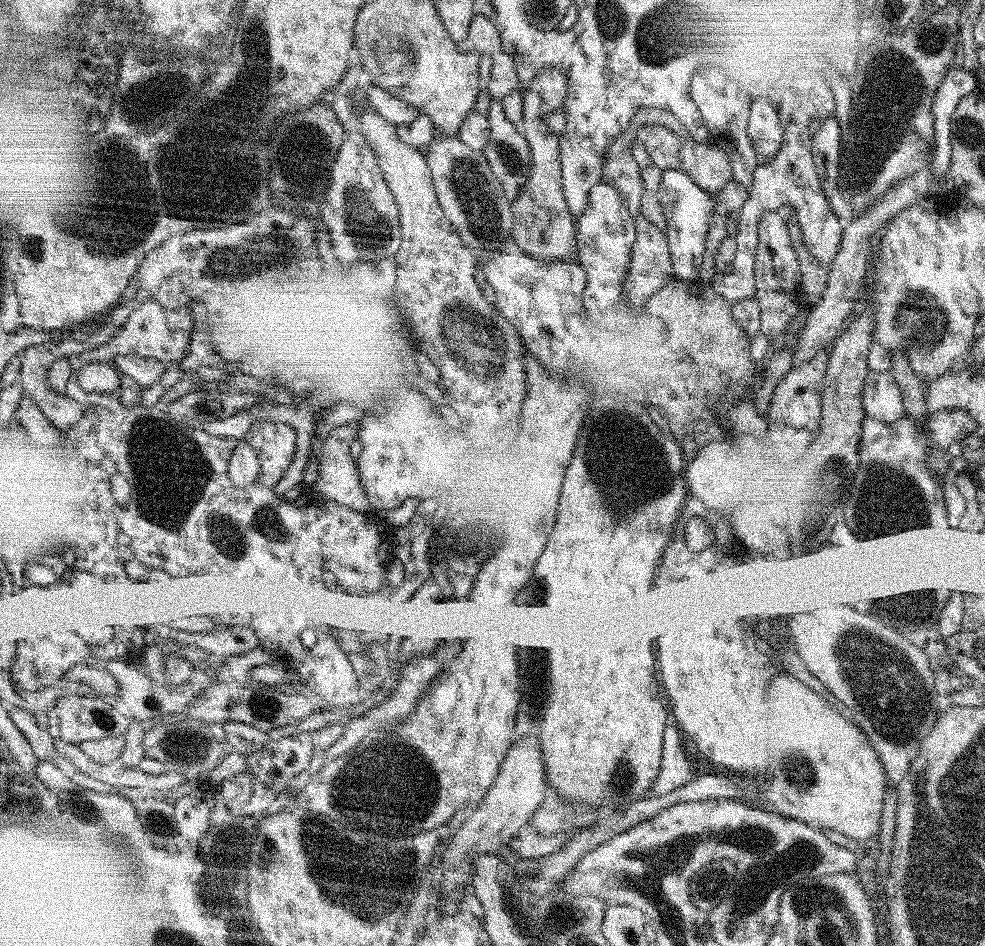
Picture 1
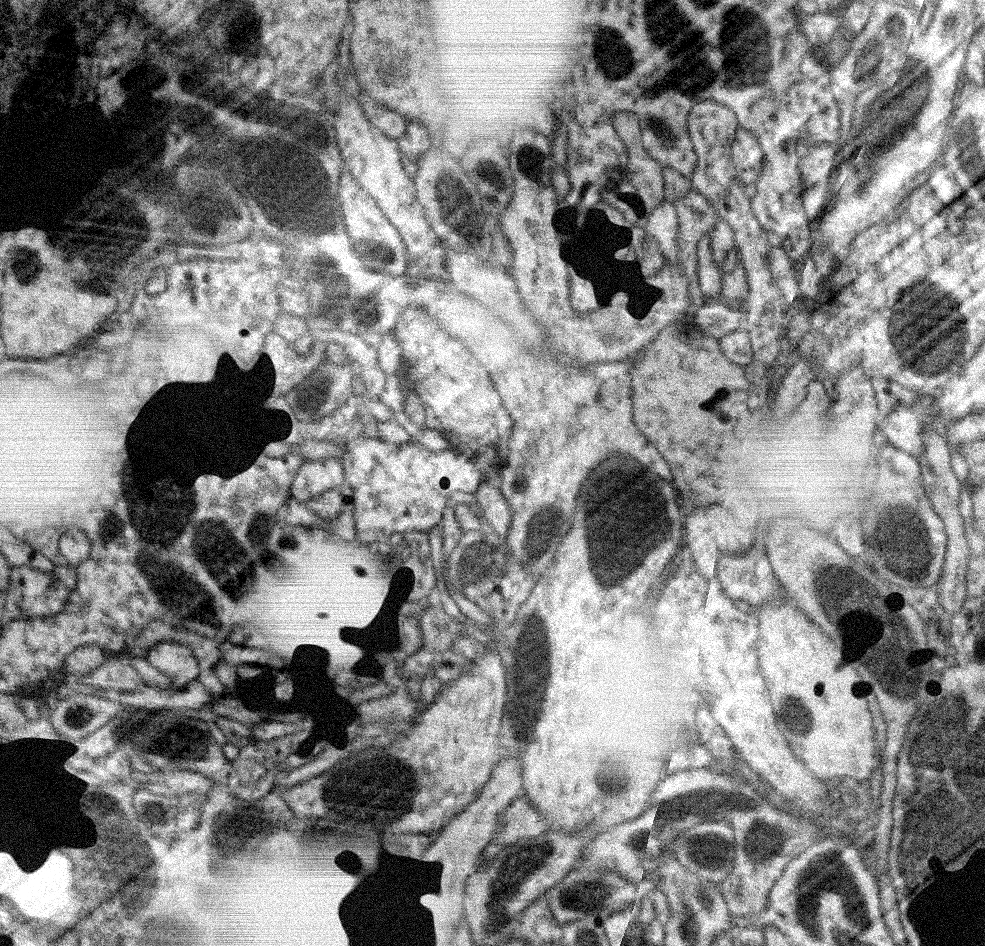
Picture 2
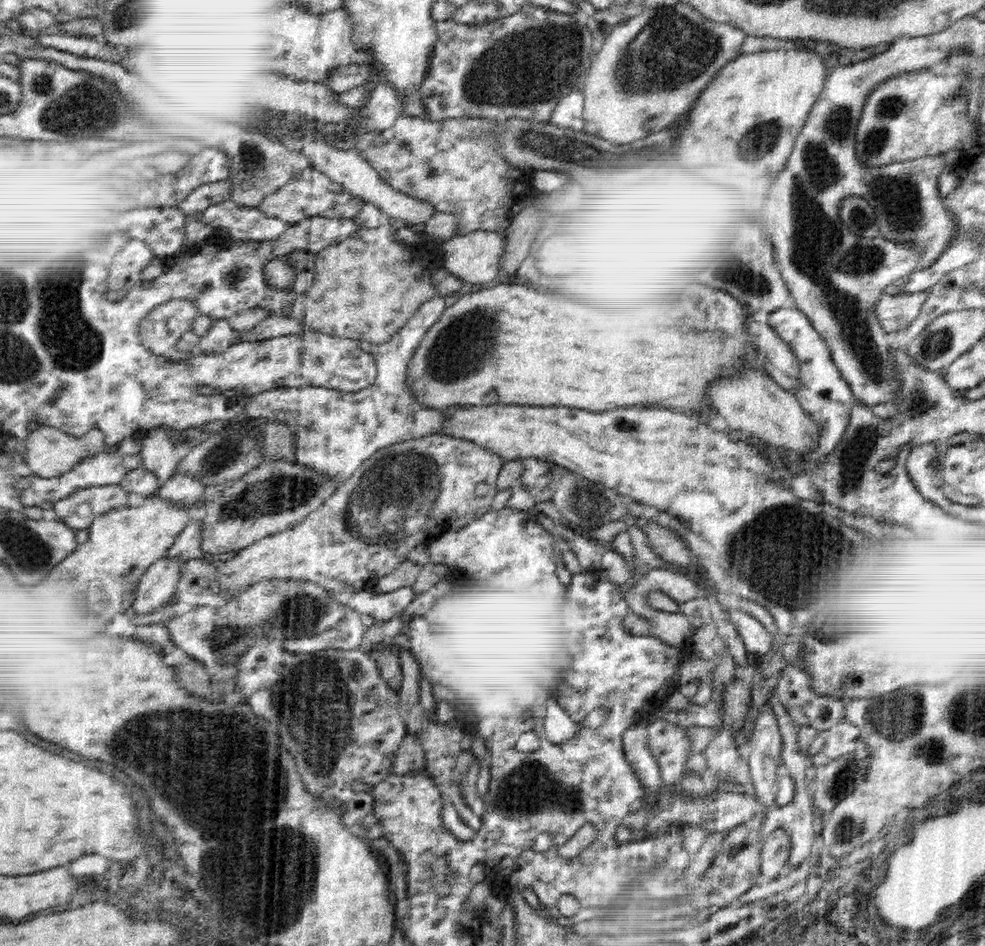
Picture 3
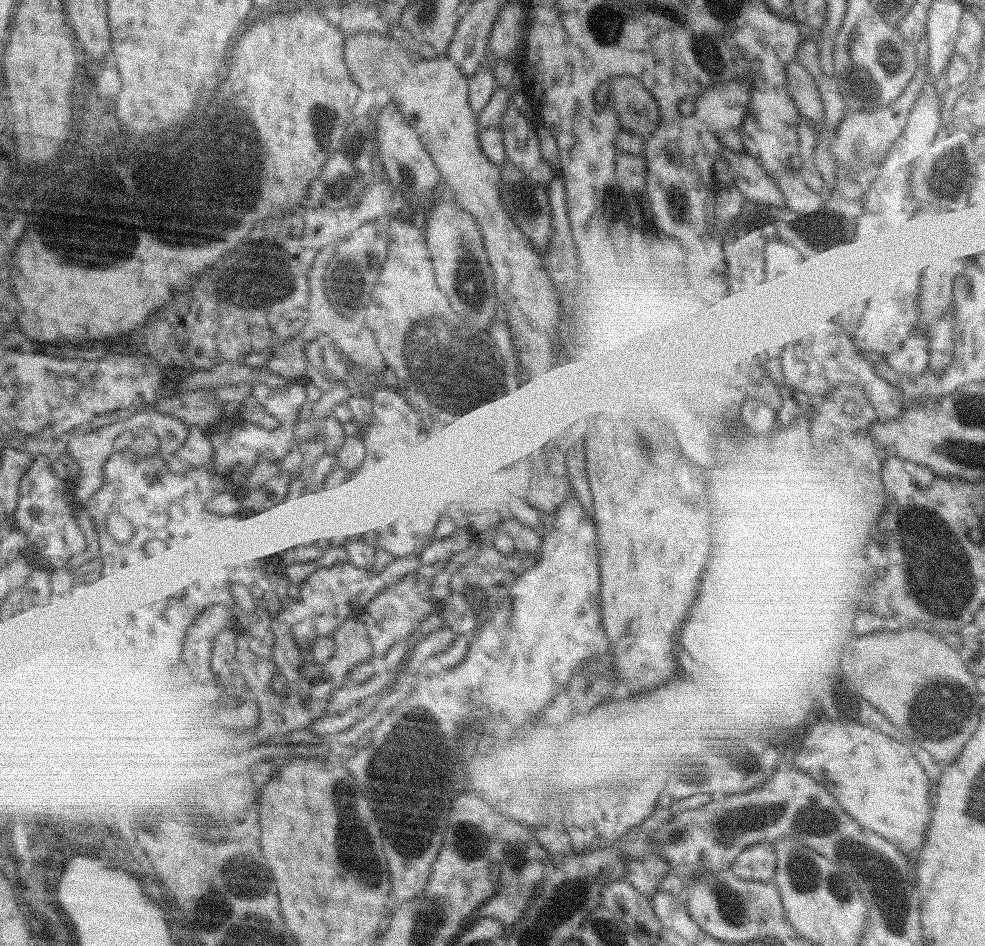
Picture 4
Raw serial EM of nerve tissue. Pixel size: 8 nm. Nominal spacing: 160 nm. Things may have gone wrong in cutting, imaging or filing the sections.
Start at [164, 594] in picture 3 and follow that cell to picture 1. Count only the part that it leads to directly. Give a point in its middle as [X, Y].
[400, 113]

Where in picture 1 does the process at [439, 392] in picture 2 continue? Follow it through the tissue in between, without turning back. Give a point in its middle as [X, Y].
[439, 307]

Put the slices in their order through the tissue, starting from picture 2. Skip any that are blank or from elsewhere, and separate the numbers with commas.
2, 1, 3, 4

